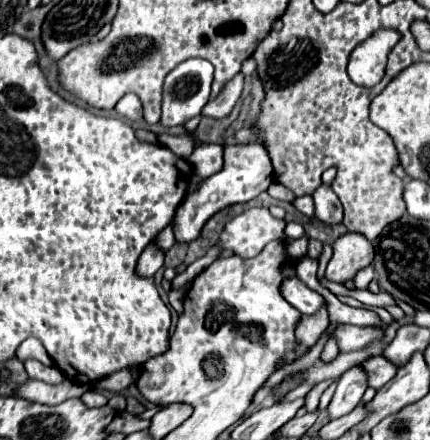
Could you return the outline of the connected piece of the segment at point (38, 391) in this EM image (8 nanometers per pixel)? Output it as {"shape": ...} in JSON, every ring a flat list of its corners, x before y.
{"shape":[[28,379,26,383,16,387,16,395,28,401,44,403,44,405,60,405,62,401,70,397,80,397,86,391,86,387,76,385,72,381,62,381,60,385,46,385,42,381,32,381]]}

